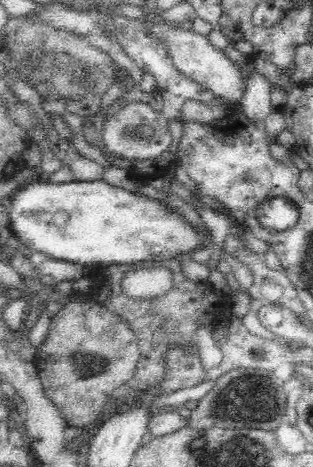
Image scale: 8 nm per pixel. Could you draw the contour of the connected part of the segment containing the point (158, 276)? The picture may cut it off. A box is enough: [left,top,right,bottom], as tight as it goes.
[120,266,173,300]

